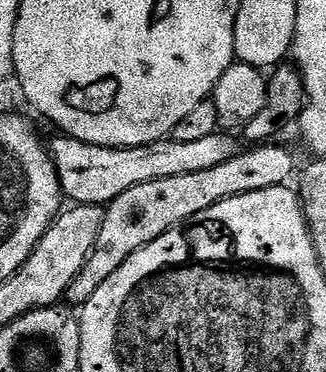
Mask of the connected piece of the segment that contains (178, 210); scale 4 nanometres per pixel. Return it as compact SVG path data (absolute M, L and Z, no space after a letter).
M265 142L259 146L249 147L247 150L249 152L239 151L237 156L230 158L230 162L222 162L222 166L213 166L211 170L198 170L198 174L182 174L178 178L162 178L154 182L142 182L142 186L130 186L130 190L126 190L126 194L118 194L118 198L114 198L112 203L104 208L104 221L98 232L97 241L94 242L92 252L86 258L81 272L69 284L66 293L67 303L83 306L86 302L90 302L90 298L97 292L98 286L102 286L102 282L106 282L106 278L110 278L110 274L114 274L114 270L118 270L118 266L122 266L122 262L126 262L126 258L130 258L130 254L142 250L150 242L154 242L162 234L166 234L166 230L194 219L198 214L202 214L202 210L210 210L210 206L222 202L226 198L287 185L292 171L294 171L293 176L297 171L296 160L292 157L291 150L283 148L280 142Z

